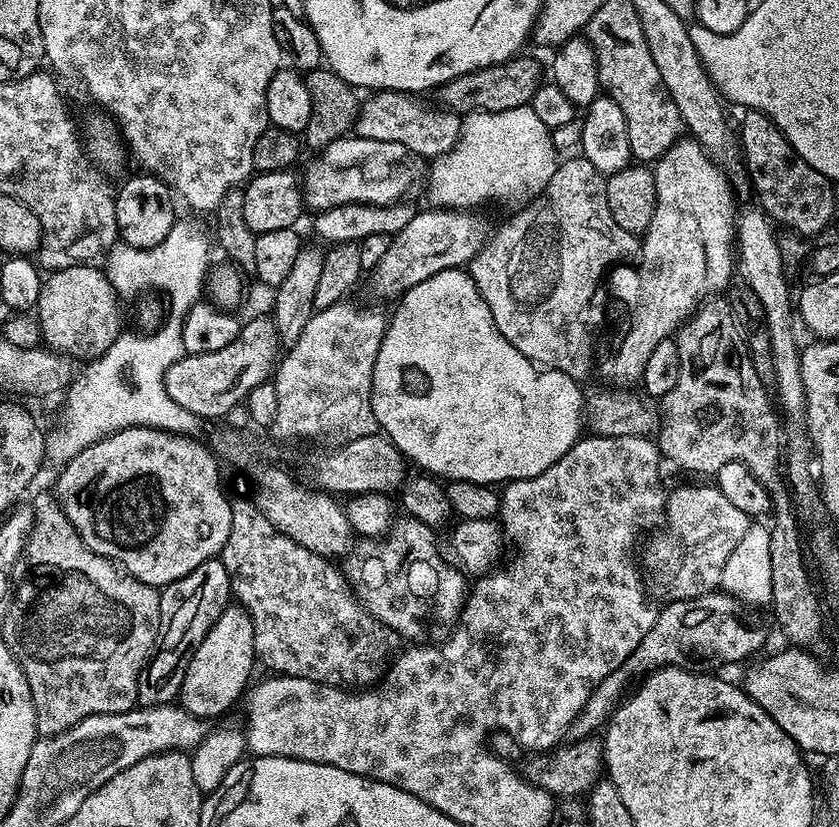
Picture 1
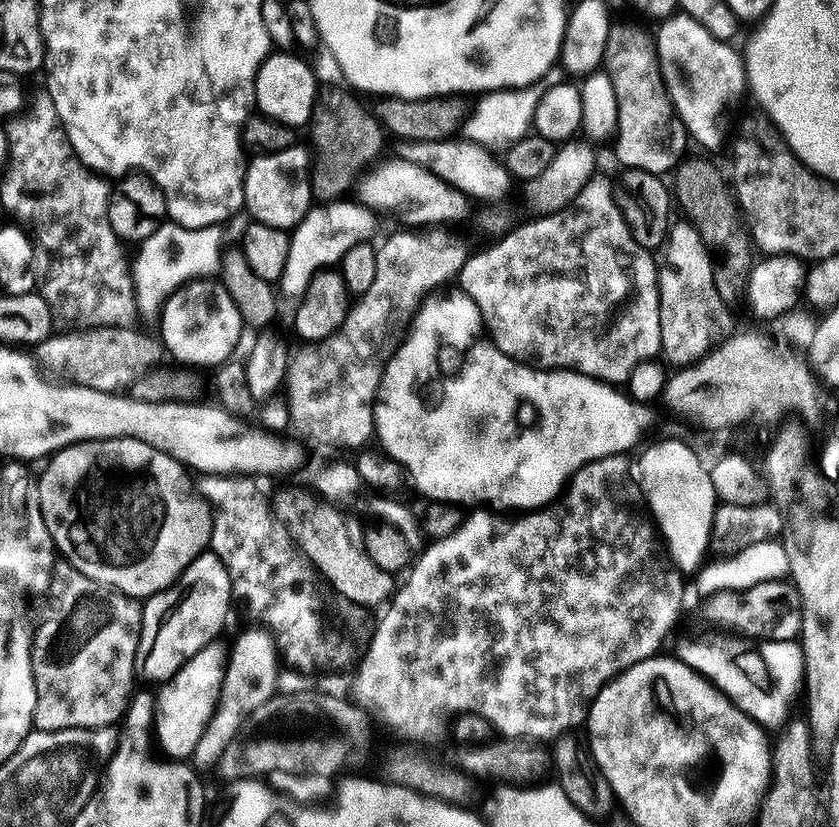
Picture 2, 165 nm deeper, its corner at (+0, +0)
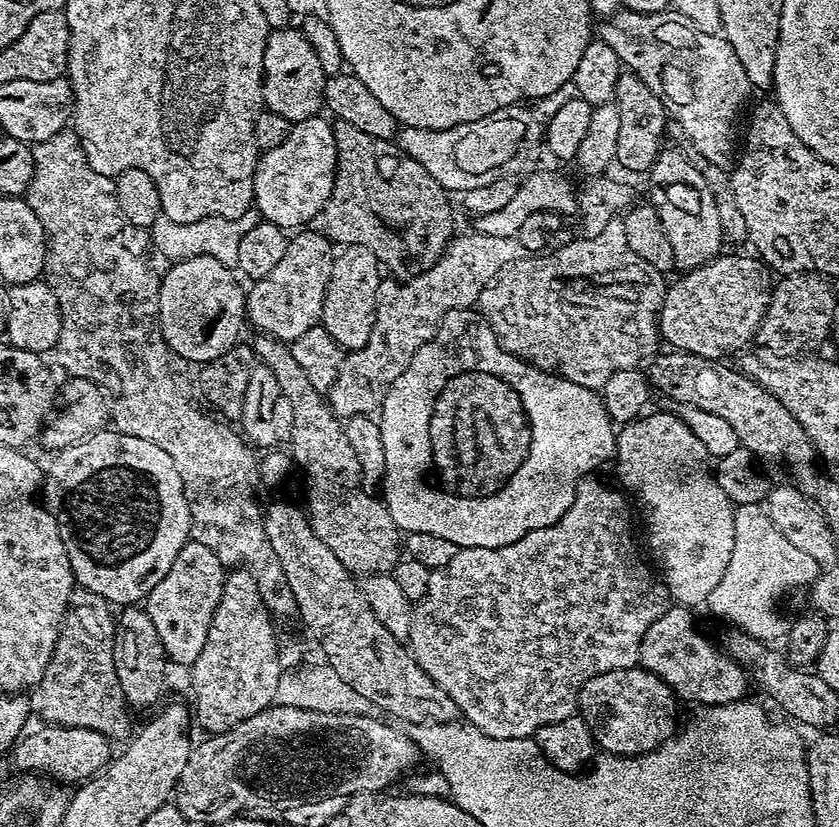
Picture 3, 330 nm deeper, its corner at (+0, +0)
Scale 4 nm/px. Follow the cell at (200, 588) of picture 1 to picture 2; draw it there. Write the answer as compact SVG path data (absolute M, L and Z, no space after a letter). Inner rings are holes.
M205 550L201 556L194 558L190 566L176 581L168 588L163 588L161 592L155 592L153 596L147 597L142 604L142 615L140 617L140 641L136 647L136 675L141 685L159 686L168 683L178 674L178 670L202 646L213 643L216 636L224 628L224 623L228 620L228 611L234 608L232 598L232 579L226 570L223 562L216 557L216 553L211 550Z

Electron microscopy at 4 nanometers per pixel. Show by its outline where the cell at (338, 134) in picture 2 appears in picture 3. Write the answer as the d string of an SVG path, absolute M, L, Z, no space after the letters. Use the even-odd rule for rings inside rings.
M336 120L332 125L334 142L337 144L337 164L336 176L333 178L333 190L329 196L329 200L324 204L318 217L319 231L324 233L324 237L336 246L347 246L349 244L357 244L358 246L366 246L366 250L370 250L370 254L374 254L376 259L380 261L385 269L388 268L393 277L400 281L413 280L418 274L425 272L438 262L438 258L444 251L448 249L448 243L454 238L452 232L452 204L448 201L449 193L444 187L436 181L426 169L417 161L409 159L407 165L400 164L400 160L396 156L388 156L389 141L379 140L370 134L365 134L363 130L358 130L358 126L350 126L350 122L342 122Z

